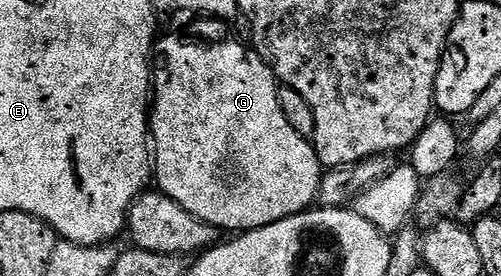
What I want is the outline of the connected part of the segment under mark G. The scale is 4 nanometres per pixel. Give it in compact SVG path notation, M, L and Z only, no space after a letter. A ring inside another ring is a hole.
M162 37L155 46L155 57L151 63L151 166L155 171L155 182L158 182L160 193L175 200L187 212L199 220L216 226L218 231L233 230L244 232L263 228L267 224L275 224L284 218L290 218L310 209L318 201L321 193L321 175L323 167L317 158L317 149L312 141L304 138L295 128L291 128L291 120L283 116L283 108L277 95L279 83L273 69L257 55L257 51L241 42L188 42L185 38Z

